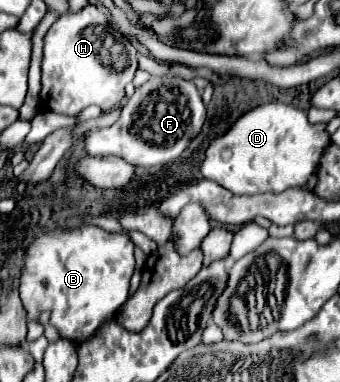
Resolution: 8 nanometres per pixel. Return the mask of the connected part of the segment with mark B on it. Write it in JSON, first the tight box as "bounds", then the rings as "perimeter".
{"bounds":[20,226,134,342],"perimeter":[[[80,226],[72,230],[42,230],[26,250],[26,260],[20,278],[20,298],[28,310],[28,320],[36,322],[38,312],[50,312],[50,324],[54,324],[62,338],[72,342],[88,340],[102,322],[116,316],[116,310],[126,302],[130,278],[134,274],[134,242],[122,234],[112,234],[96,226]]]}

